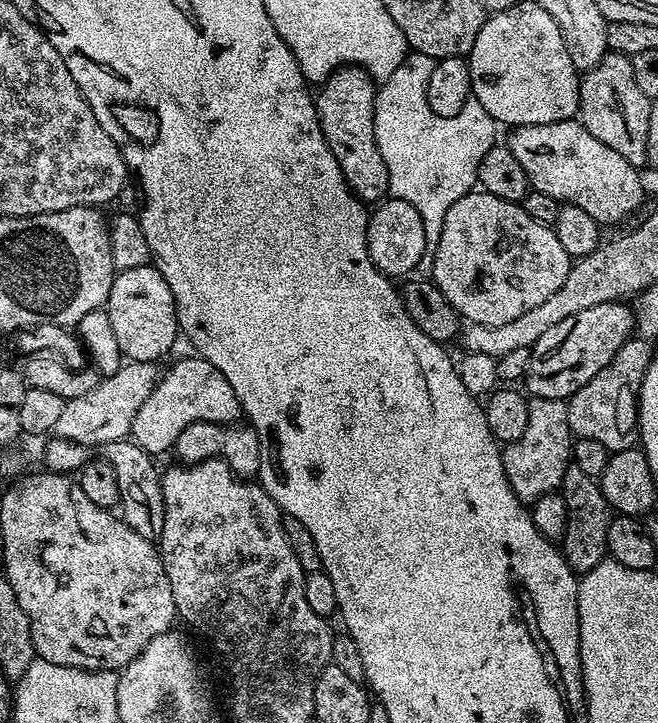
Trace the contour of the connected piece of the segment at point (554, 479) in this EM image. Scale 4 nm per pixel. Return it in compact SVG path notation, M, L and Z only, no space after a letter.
M533 396L529 399L528 409L530 422L526 422L522 438L505 444L502 448L508 485L512 487L516 497L525 502L537 500L559 489L570 466L574 439L565 401Z

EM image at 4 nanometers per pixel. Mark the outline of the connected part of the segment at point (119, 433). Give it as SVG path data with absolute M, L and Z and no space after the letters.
M124 362L120 368L109 376L103 377L94 390L86 390L79 398L70 398L62 406L54 432L59 439L78 442L85 446L103 446L119 440L129 439L134 422L134 414L142 407L142 402L150 396L157 380L160 379L161 369L153 362Z

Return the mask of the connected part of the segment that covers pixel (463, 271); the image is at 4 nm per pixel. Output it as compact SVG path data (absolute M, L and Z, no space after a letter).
M473 190L462 198L458 198L458 202L454 202L454 206L450 206L450 210L446 210L446 218L442 222L442 234L438 238L438 250L434 250L434 266L430 279L445 295L446 300L450 302L450 306L454 308L458 316L468 324L502 326L502 322L511 322L513 318L526 314L526 310L531 310L533 306L539 306L541 302L546 302L546 298L550 298L550 294L554 294L554 290L558 290L562 286L562 282L566 282L566 274L570 274L572 261L573 257L566 254L562 242L558 242L555 227L542 222L534 222L534 218L530 218L530 214L526 214L523 206L515 200L503 200L489 192Z

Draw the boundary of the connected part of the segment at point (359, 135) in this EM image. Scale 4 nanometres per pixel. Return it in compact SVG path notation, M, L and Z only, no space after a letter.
M345 66L331 72L314 96L326 142L334 158L338 158L338 166L349 188L365 202L380 202L389 195L386 162L380 160L374 138L376 90L377 85L364 69Z

